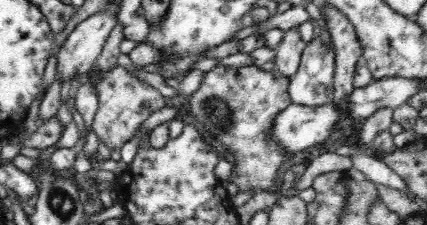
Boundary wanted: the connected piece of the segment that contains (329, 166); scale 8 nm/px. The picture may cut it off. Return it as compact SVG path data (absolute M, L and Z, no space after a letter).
M325 152L314 160L310 160L303 167L300 179L297 181L298 190L312 187L314 177L328 173L328 171L348 171L353 167L351 157L338 155L336 152Z

